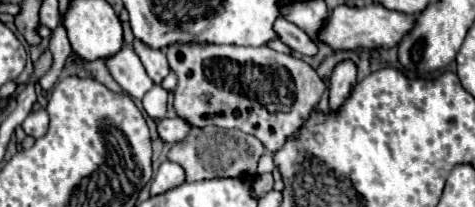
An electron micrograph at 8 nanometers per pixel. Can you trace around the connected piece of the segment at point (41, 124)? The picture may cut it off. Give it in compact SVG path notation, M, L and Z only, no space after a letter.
M37 110L37 112L31 112L25 122L23 122L23 130L27 136L33 136L33 138L41 138L47 134L47 126L49 126L49 116L45 110Z

